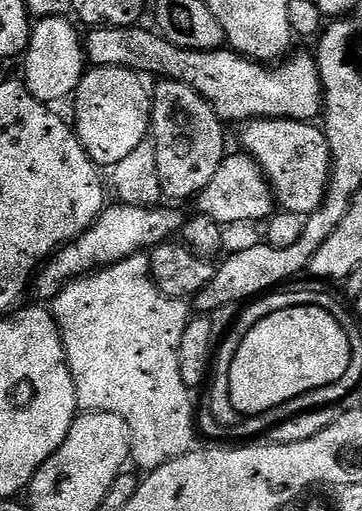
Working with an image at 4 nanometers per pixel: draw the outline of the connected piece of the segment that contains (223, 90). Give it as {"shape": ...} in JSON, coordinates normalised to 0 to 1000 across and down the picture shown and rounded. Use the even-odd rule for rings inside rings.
{"shape":[[[251,53],[240,61],[249,65],[235,65],[232,70],[235,115],[265,133],[351,133],[406,151],[414,147],[425,149],[423,153],[508,160],[580,202],[586,215],[616,239],[738,231],[867,239],[892,225],[890,162],[878,143],[878,119],[865,108],[804,108],[738,131],[732,123],[685,117],[644,98],[555,102],[528,94],[489,94],[434,61],[412,63],[392,53]]]}

